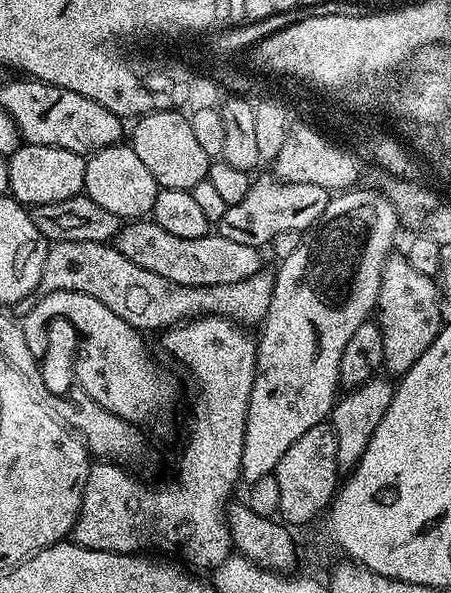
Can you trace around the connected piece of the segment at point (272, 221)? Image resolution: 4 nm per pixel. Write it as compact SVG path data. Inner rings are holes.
M272 173L269 174L262 178L254 177L250 181L247 196L243 196L239 204L225 207L223 216L215 224L216 233L239 244L260 247L261 242L272 243L279 232L304 232L321 219L331 197L324 185L315 182L282 182Z

